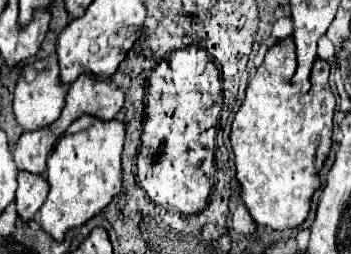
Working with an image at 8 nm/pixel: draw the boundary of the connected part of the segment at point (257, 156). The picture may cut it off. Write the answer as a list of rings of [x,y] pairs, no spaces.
[[[289,36],[269,48],[263,64],[257,68],[255,76],[249,80],[245,100],[231,124],[231,148],[235,154],[237,178],[243,188],[241,198],[259,226],[269,226],[275,230],[297,228],[307,218],[311,196],[319,188],[317,172],[329,154],[331,132],[333,132],[335,96],[327,82],[329,64],[321,58],[313,62],[311,90],[307,94],[293,90],[291,86],[293,74],[295,74],[295,44],[293,44],[293,36]]]

